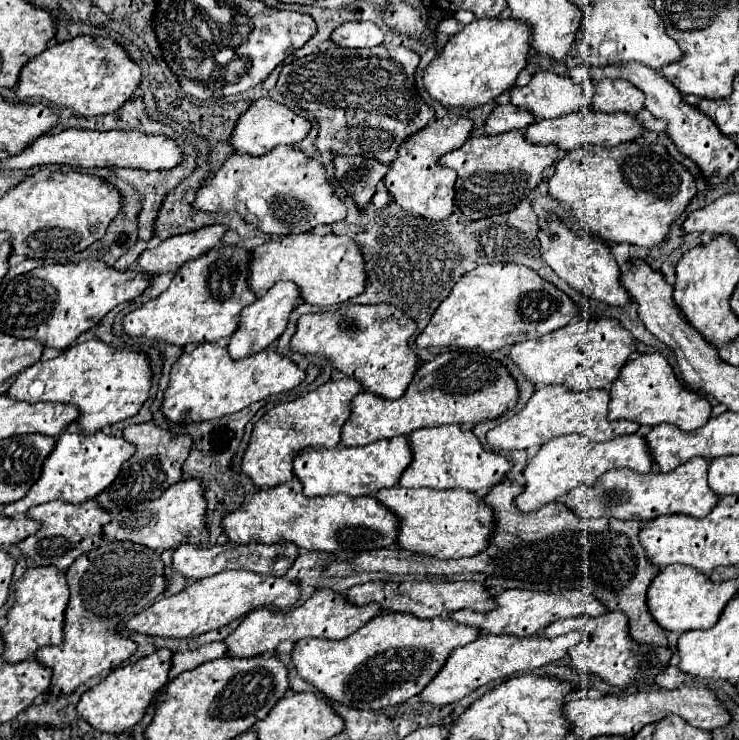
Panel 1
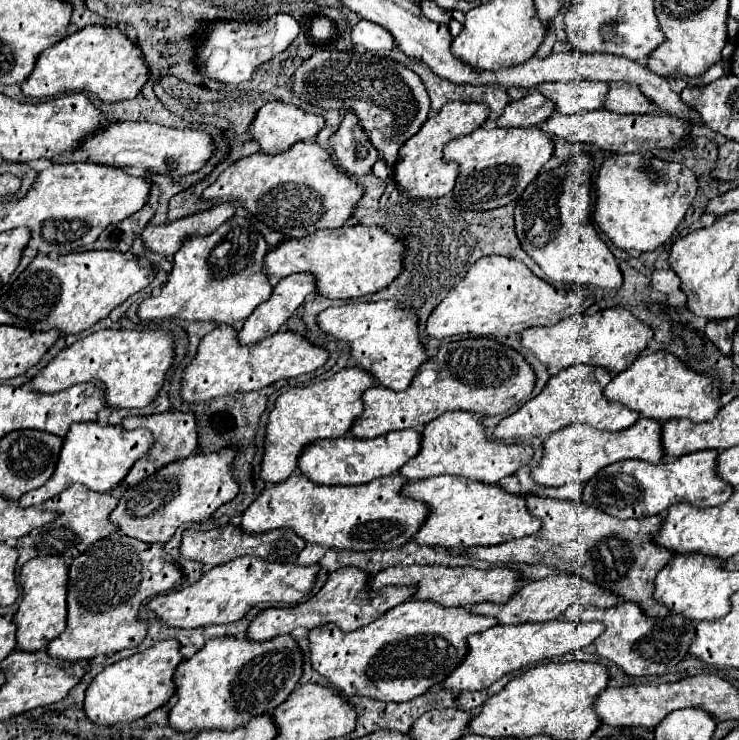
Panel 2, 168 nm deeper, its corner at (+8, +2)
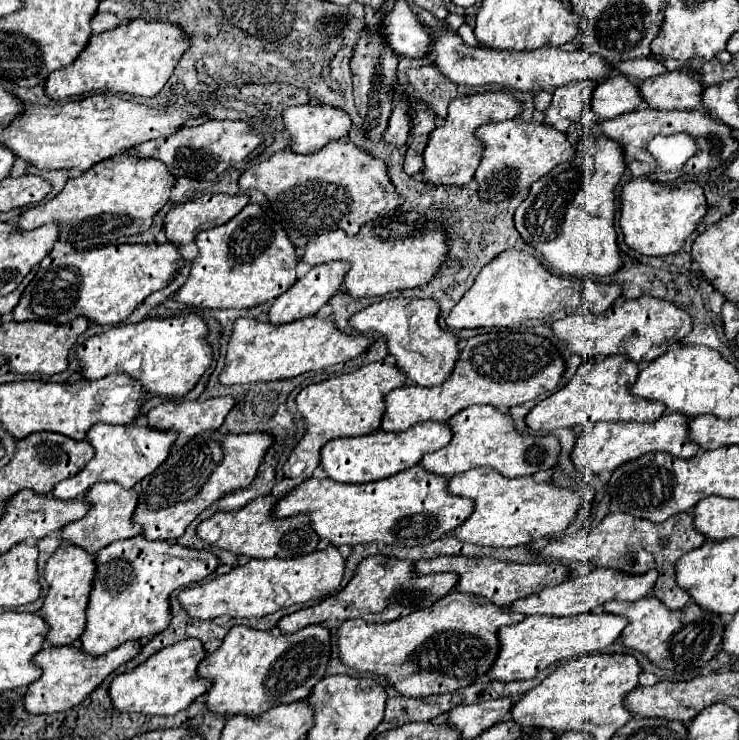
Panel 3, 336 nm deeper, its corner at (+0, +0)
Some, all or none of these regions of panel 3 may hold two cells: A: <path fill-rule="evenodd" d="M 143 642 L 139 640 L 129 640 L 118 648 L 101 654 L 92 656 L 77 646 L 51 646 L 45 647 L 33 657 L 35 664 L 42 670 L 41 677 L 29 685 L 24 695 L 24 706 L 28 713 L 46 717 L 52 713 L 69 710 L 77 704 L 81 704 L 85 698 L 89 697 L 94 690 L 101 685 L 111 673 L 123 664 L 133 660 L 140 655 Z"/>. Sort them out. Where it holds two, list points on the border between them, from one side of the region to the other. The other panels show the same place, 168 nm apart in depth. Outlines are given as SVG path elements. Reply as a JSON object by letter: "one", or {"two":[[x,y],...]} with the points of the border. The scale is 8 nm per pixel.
{"A":"one"}

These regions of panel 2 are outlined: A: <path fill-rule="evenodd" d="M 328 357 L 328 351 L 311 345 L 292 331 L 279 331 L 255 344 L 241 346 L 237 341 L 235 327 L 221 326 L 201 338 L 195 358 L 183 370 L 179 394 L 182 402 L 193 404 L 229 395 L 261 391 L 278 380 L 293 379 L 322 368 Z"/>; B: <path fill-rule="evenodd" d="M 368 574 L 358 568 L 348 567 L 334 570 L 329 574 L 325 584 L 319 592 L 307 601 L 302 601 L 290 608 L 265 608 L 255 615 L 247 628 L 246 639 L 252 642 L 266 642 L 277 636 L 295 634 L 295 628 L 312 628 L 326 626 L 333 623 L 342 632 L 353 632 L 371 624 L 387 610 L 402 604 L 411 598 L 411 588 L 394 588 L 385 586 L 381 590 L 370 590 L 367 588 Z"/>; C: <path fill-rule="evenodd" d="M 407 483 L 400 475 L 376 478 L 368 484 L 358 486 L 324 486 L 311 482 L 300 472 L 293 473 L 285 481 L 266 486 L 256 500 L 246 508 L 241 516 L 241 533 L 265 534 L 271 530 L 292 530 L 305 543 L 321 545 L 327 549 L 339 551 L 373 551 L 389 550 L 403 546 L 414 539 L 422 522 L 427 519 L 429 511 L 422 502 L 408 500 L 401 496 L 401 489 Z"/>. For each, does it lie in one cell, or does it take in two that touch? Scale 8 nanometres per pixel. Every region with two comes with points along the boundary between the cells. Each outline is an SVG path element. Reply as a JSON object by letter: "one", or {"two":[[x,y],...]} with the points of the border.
{"A":"one","B":"one","C":"one"}

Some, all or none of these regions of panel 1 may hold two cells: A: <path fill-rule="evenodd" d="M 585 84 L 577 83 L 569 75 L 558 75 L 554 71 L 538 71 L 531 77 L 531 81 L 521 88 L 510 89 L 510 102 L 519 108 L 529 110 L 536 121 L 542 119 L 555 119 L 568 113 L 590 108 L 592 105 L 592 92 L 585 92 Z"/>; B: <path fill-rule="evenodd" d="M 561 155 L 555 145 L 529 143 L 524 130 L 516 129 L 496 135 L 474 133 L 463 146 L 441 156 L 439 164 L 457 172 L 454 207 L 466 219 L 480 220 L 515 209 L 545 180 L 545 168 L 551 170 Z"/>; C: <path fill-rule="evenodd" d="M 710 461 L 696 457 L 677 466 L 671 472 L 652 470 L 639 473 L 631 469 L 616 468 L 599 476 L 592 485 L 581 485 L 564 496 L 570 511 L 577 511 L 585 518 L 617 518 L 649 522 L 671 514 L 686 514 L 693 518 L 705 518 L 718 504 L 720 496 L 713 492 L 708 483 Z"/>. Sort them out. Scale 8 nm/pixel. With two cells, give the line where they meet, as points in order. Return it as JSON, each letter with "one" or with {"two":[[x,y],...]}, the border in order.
{"A":"one","B":"one","C":"one"}

